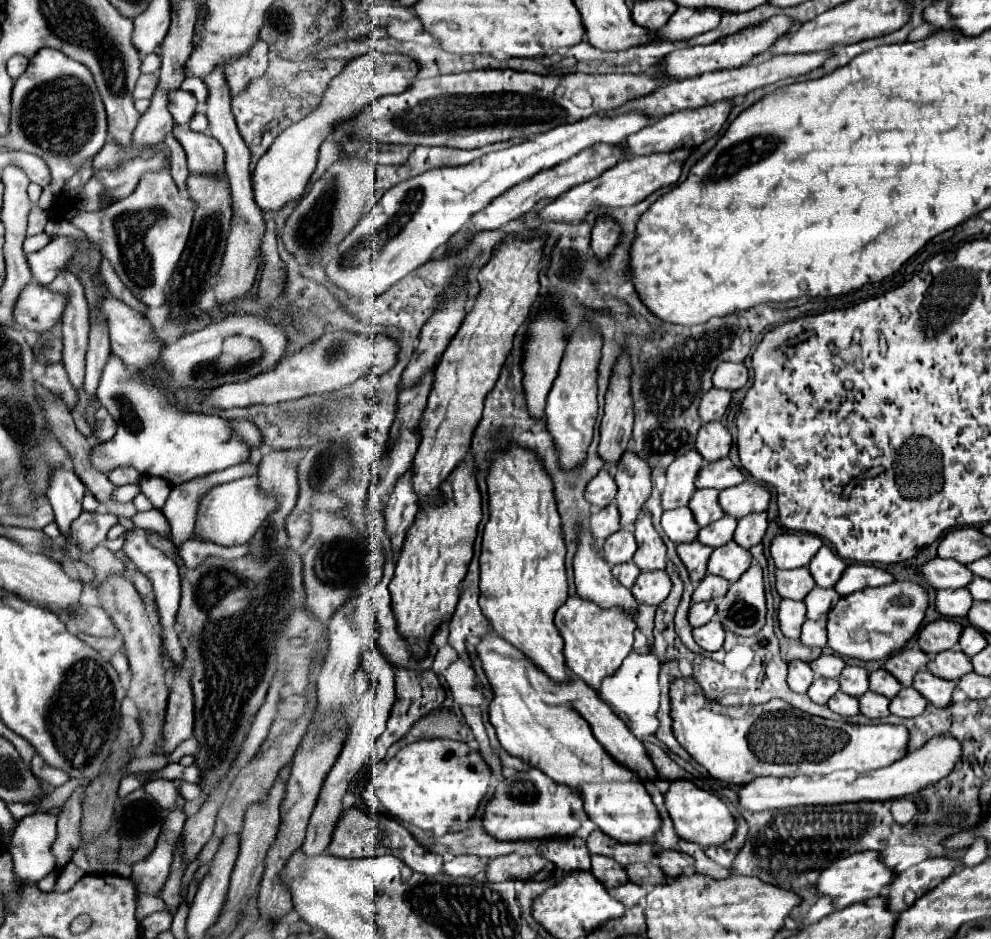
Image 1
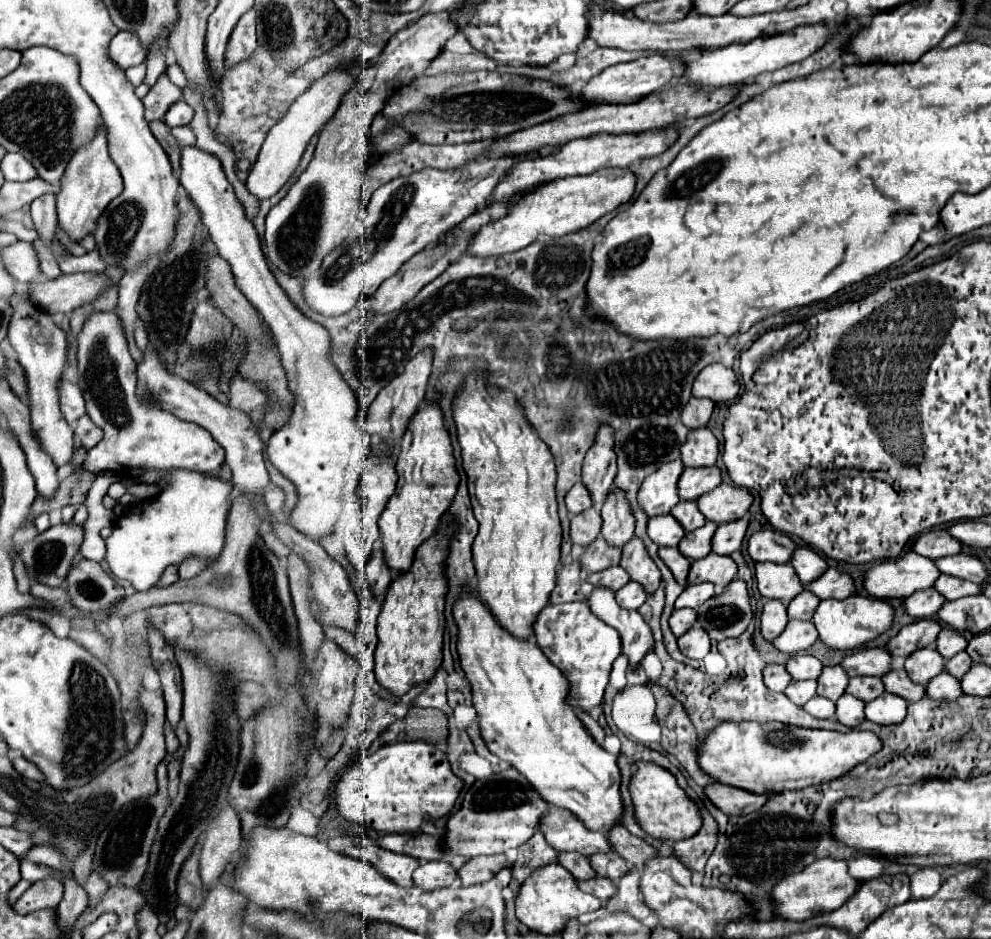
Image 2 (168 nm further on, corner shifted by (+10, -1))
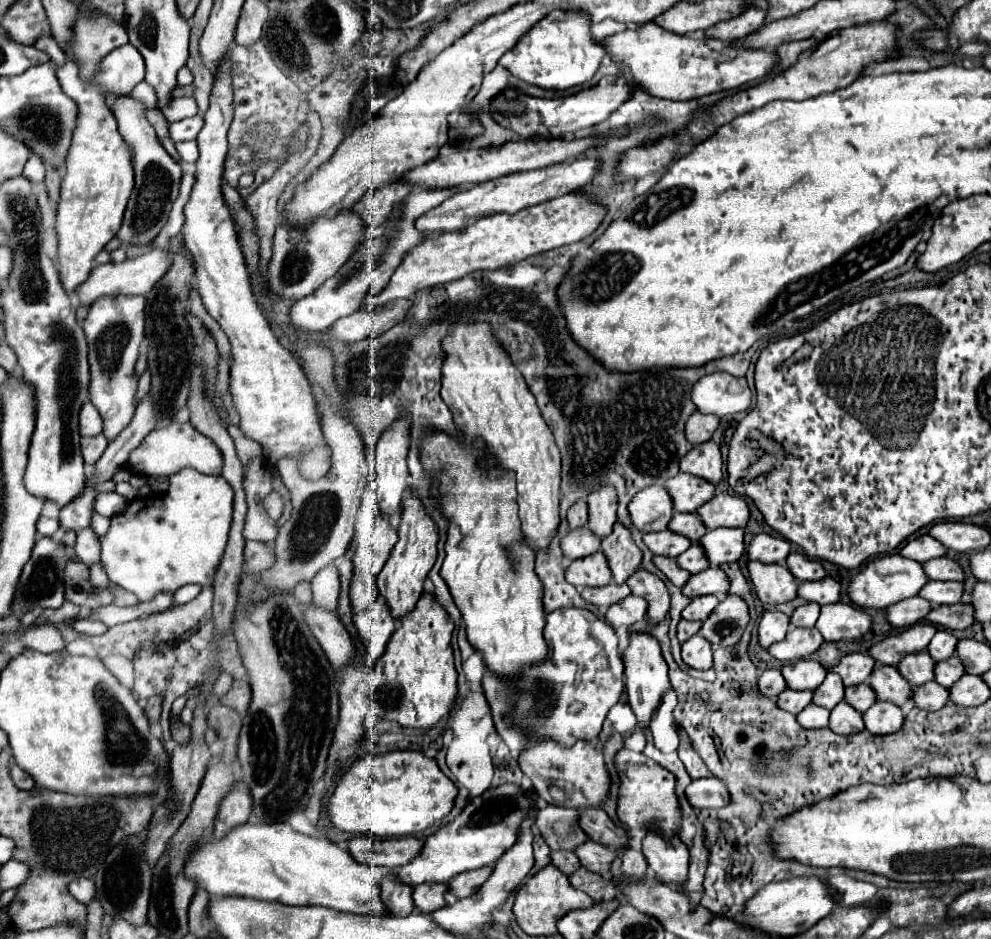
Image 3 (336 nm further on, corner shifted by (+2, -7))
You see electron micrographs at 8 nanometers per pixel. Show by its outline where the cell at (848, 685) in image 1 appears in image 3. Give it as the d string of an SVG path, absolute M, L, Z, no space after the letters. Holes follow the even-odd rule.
M829 671L825 681L813 691L813 703L825 709L833 709L837 703L843 701L843 691L845 691L845 685L841 683L841 677Z

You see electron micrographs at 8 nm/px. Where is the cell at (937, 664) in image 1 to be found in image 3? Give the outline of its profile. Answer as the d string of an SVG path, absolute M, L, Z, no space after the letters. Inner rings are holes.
M917 653L901 659L897 669L911 685L923 685L933 679L933 665L935 661L931 659L929 653Z

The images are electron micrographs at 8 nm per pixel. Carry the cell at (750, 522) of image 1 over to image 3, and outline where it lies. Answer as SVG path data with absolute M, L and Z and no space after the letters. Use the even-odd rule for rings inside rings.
M713 529L707 531L697 543L703 547L713 567L737 561L745 549L743 529Z

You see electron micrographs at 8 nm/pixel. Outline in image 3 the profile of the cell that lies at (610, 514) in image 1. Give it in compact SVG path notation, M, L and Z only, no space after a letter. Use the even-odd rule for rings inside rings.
M589 527L573 529L561 539L561 551L563 551L565 559L569 559L569 561L587 557L587 555L595 553L599 547L601 547L601 539L597 535L593 535L589 531Z

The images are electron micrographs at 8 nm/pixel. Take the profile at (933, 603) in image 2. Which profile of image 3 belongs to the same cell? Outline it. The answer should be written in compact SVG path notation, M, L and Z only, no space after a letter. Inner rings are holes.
M909 597L905 601L897 601L885 609L887 621L893 627L911 627L925 619L931 605L921 597ZM905 623L905 625L903 625Z

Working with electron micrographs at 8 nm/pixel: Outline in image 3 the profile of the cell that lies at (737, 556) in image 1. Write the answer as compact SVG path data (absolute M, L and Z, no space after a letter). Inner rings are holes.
M709 567L697 575L691 575L681 593L689 599L701 597L701 595L719 595L725 597L729 589L729 579L719 567Z

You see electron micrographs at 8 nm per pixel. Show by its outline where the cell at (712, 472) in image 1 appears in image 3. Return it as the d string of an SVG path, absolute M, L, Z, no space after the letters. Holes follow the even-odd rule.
M677 473L665 481L665 487L673 499L673 509L679 513L695 513L715 493L713 483L689 473Z

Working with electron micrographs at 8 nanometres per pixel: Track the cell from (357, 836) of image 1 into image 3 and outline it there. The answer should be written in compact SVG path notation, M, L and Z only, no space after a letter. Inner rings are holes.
M389 873L383 879L381 885L381 901L387 909L389 917L405 917L409 913L413 913L413 899L411 899L411 887L397 883L393 879L389 879Z

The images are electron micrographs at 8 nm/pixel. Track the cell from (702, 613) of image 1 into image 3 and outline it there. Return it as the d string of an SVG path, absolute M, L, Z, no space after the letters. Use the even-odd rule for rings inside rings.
M681 619L679 625L677 625L677 639L679 639L679 643L685 643L685 641L687 641L689 637L693 637L699 629L701 629L701 623Z

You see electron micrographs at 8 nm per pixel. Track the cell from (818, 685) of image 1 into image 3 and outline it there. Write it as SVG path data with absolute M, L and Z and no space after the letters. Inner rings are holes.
M785 689L781 695L775 697L777 707L781 707L783 711L791 711L793 715L797 715L799 711L803 711L813 699L811 691L795 691L795 689Z

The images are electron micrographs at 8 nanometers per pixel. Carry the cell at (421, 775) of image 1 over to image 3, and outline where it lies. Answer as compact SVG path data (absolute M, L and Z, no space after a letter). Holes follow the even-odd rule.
M397 749L385 755L369 753L355 761L329 797L327 813L331 823L347 833L401 837L425 831L437 819L449 815L455 797L455 783L439 769L435 759L429 759L419 751Z

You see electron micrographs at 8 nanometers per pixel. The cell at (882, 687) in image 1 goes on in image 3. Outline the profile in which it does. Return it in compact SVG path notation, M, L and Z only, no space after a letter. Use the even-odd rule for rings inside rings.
M863 683L863 685L857 685L857 687L845 689L845 701L853 709L857 709L859 713L865 713L875 703L875 693L869 687L869 683Z

